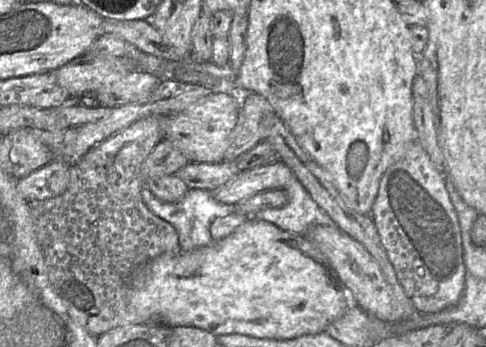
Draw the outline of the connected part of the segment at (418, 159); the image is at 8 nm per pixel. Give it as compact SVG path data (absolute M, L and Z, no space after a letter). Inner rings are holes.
M418 140L411 144L410 148L401 160L390 166L382 175L380 179L379 190L373 203L370 216L377 228L387 256L396 272L397 279L402 286L405 295L412 302L413 306L419 312L431 314L440 312L456 305L463 294L465 276L467 273L463 259L463 247L458 217L445 186L445 177L437 171L428 154Z

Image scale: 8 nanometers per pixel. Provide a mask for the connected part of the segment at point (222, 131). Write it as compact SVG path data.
M212 92L182 112L168 116L163 138L169 139L190 162L222 162L238 115L239 103L235 97L222 92Z

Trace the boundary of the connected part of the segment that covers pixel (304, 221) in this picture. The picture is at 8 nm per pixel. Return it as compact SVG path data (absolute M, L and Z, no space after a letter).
M295 175L282 189L287 195L285 205L264 209L251 217L270 222L286 232L296 234L306 234L315 225L336 227L334 221L311 198Z

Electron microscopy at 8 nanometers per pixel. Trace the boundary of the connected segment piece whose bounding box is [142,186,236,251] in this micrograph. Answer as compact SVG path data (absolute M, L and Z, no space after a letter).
M144 186L142 188L142 199L153 214L175 227L182 251L192 251L210 244L212 242L211 223L216 218L225 217L236 211L236 205L220 203L213 197L211 191L196 188L189 188L181 200L169 203L158 199L147 186Z

